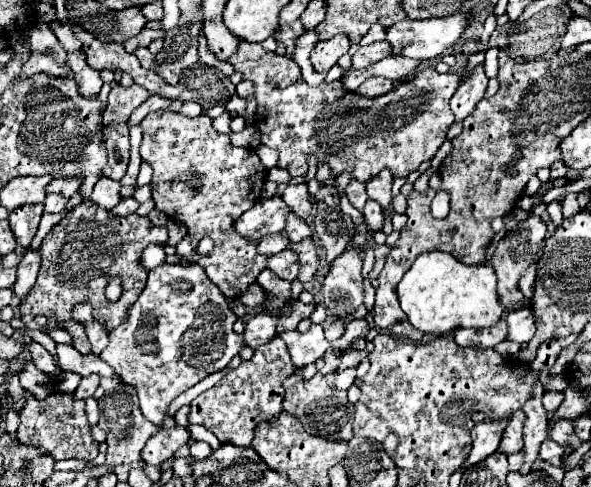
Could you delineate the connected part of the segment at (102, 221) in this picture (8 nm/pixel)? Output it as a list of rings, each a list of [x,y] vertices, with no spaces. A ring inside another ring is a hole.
[[[82,201],[66,217],[50,229],[42,241],[42,267],[32,291],[20,301],[20,315],[50,315],[62,321],[62,327],[72,335],[74,349],[80,353],[90,353],[90,341],[86,337],[86,327],[72,319],[72,309],[78,303],[90,303],[94,319],[114,329],[126,321],[130,305],[140,297],[146,285],[146,271],[138,265],[142,249],[150,243],[166,243],[166,227],[156,227],[148,217],[130,215],[116,217],[114,213],[94,205],[94,201]],[[108,275],[116,275],[122,281],[122,295],[116,303],[108,301],[104,291],[108,285]]]

